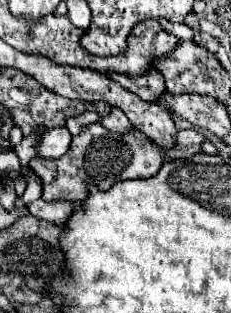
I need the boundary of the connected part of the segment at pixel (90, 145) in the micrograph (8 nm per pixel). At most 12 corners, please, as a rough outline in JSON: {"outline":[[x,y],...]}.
{"outline":[[100,123],[60,159],[34,157],[44,201],[82,203],[88,183],[148,179],[162,149]]}

